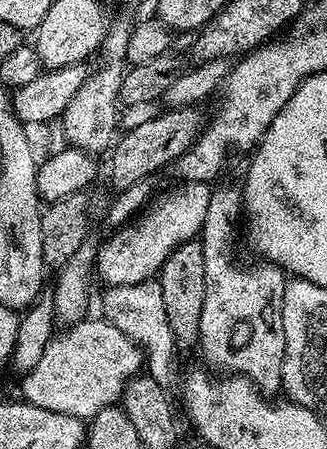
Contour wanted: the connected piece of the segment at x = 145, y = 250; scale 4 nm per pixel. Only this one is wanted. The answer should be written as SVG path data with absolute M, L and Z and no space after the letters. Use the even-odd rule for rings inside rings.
M201 180L179 182L176 188L152 199L147 207L122 228L112 231L111 237L97 248L97 276L107 286L141 284L150 281L169 258L172 249L187 241L194 241L203 231L205 216L209 214L210 183Z

